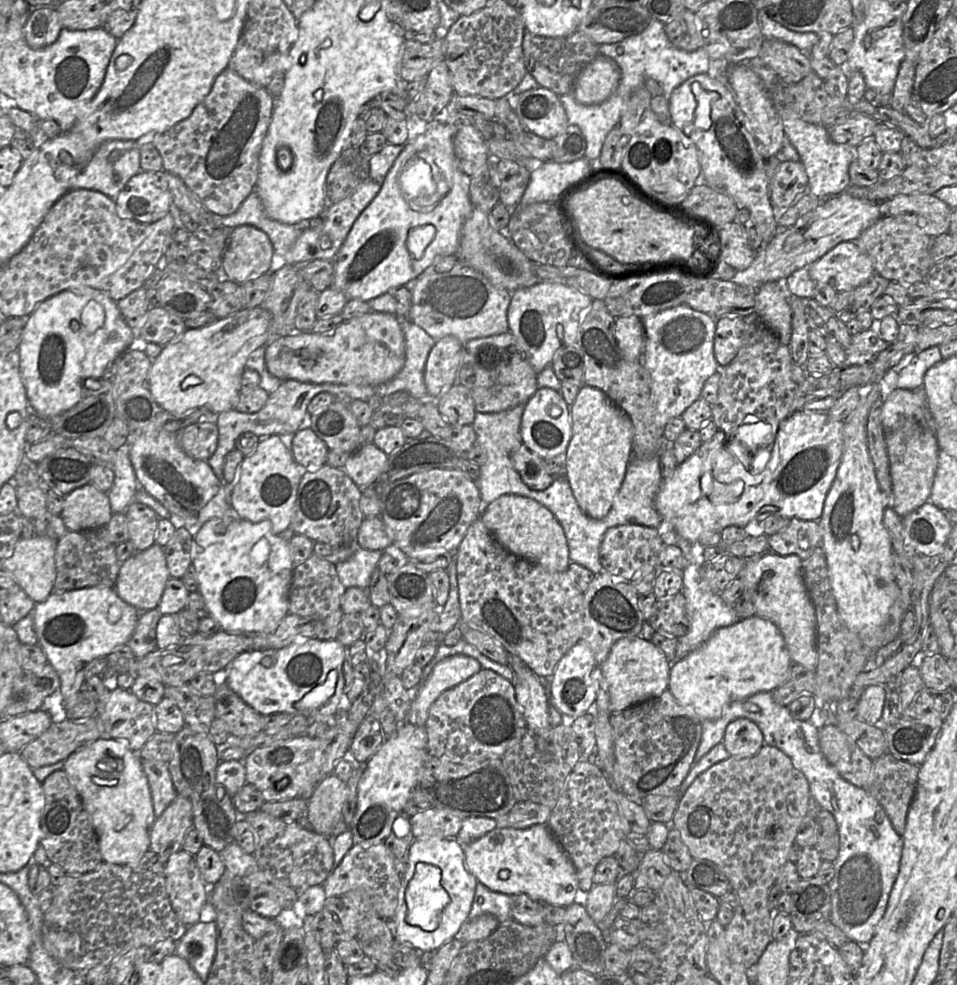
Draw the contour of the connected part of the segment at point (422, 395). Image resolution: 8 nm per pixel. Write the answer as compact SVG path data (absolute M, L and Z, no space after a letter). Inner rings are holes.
M407 317L397 318L405 337L405 364L391 380L379 385L367 386L373 387L375 395L378 396L406 391L411 398L427 400L429 395L424 382L424 370L436 340Z

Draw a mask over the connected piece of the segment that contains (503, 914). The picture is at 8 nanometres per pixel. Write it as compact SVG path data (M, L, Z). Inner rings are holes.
M482 883L476 884L475 895L467 921L484 915L494 915L499 924L511 918L511 896L490 890Z

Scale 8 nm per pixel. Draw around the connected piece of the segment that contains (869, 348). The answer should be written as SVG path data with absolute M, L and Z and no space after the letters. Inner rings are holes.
M872 329L863 330L852 336L851 346L846 350L844 367L869 364L888 345L889 343Z

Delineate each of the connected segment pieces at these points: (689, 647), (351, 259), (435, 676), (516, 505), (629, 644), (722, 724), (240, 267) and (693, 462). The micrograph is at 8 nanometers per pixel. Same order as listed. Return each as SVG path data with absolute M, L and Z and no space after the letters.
M687 562L687 565L682 570L682 593L686 599L686 610L690 621L690 628L685 635L678 638L675 660L681 660L698 649L718 628L730 626L740 620L734 606L726 604L721 598L720 593L710 589L707 582L702 579L700 570L701 565L696 562Z
M437 121L427 123L430 125L424 133L418 135L414 140L404 145L402 152L395 160L383 184L381 185L378 195L357 218L339 252L332 260L334 261L334 279L331 287L344 293L348 300L360 299L363 301L369 301L384 293L393 292L395 289L402 286L407 286L410 290L410 285L427 268L433 266L437 259L444 256L457 255L459 251L463 225L473 211L473 205L470 199L471 177L463 171L455 154L453 144L454 136L459 129L459 124L447 124L445 122Z
M466 655L447 657L436 664L412 702L407 722L425 727L429 709L446 690L467 680L482 669L478 660Z
M505 494L484 506L481 517L496 542L511 554L543 567L549 572L568 570L570 559L563 528L555 516L537 501Z
M640 635L617 640L601 665L608 683L611 712L620 712L633 705L661 695L669 686L671 662L651 641Z
M759 692L743 700L734 701L724 709L719 718L703 720L701 741L694 765L715 745L723 741L728 724L737 718L747 718L757 724L763 733L764 743L779 748L791 759L794 766L805 775L812 798L834 816L839 832L839 853L833 862L835 874L829 883L832 903L830 922L839 927L849 940L861 945L869 944L885 914L890 893L899 874L903 851L902 837L893 828L879 802L866 789L846 781L826 760L819 746L820 728L812 721L794 718L787 706L775 702L772 692Z
M251 225L238 226L230 231L220 273L224 279L243 284L268 273L273 255L265 232Z
M802 410L796 411L780 424L776 438L770 446L771 458L767 465L761 471L756 471L755 469L751 468L751 472L738 472L739 462L734 462L734 460L728 459L725 460L724 466L718 466L720 468L724 468L724 470L719 470L717 468L714 469L715 449L717 452L718 449L726 444L725 432L718 429L717 433L712 439L707 442L703 442L694 454L692 454L686 461L676 467L674 474L670 478L663 480L655 500L656 508L662 517L662 523L658 528L659 533L662 536L663 530L671 530L672 528L684 539L691 543L697 543L700 535L704 532L721 532L724 528L732 525L744 528L749 522L763 522L769 517L786 517L789 519L798 518L800 520L819 521L823 514L825 499L841 463L843 453L843 427L844 421L836 421L831 419L827 412Z

